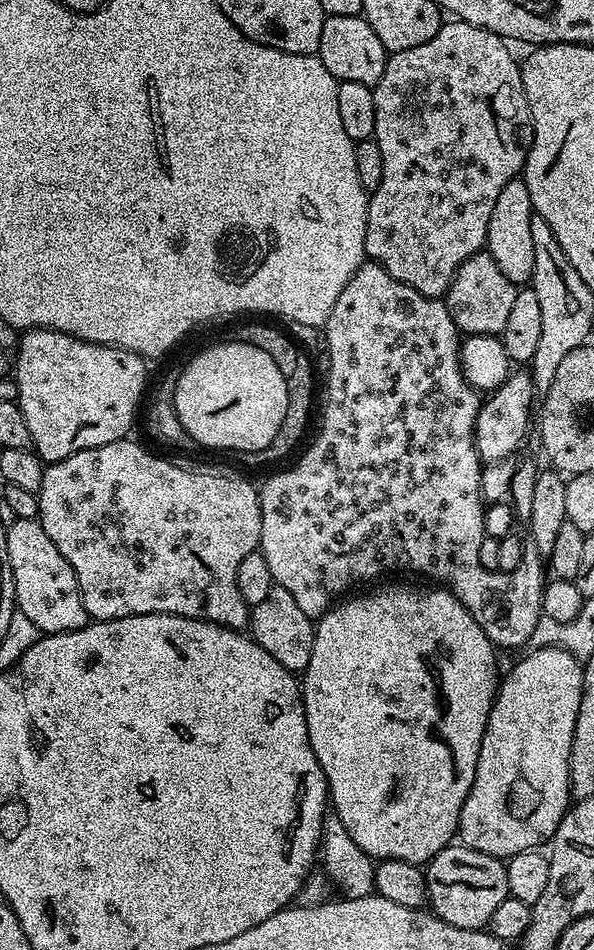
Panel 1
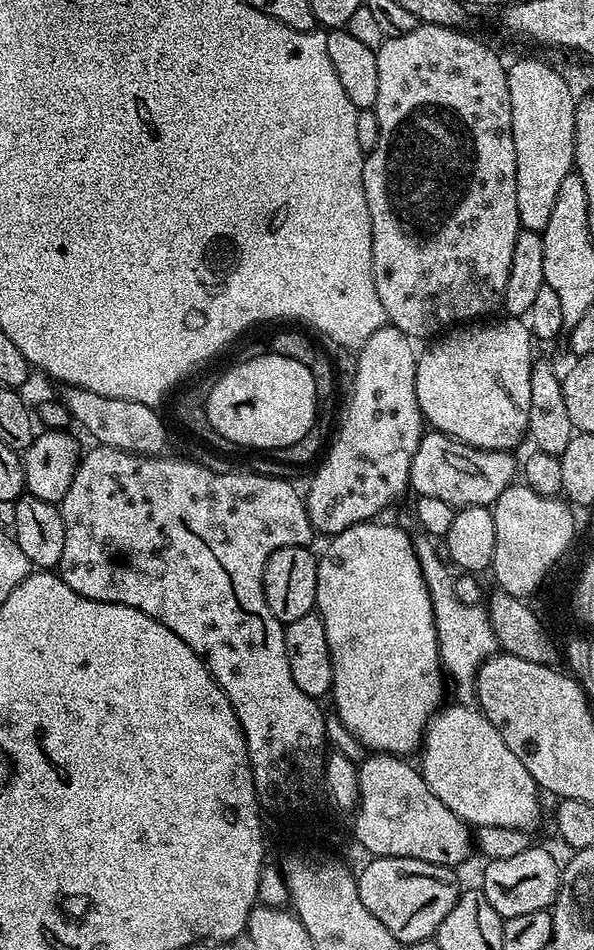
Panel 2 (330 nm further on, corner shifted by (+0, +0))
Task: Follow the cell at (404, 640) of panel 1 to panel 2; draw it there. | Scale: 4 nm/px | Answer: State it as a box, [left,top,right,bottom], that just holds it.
[315,522,446,758]

